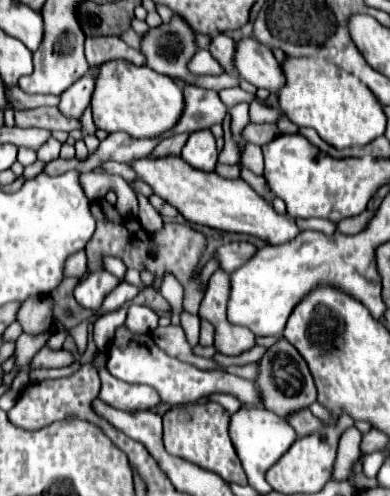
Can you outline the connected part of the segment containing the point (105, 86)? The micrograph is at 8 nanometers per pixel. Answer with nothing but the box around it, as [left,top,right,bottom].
[92,60,184,138]

